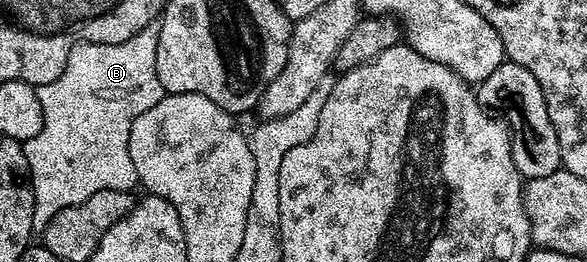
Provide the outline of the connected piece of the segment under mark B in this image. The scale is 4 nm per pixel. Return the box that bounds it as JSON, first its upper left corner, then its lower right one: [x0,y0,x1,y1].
[23,24,165,228]

